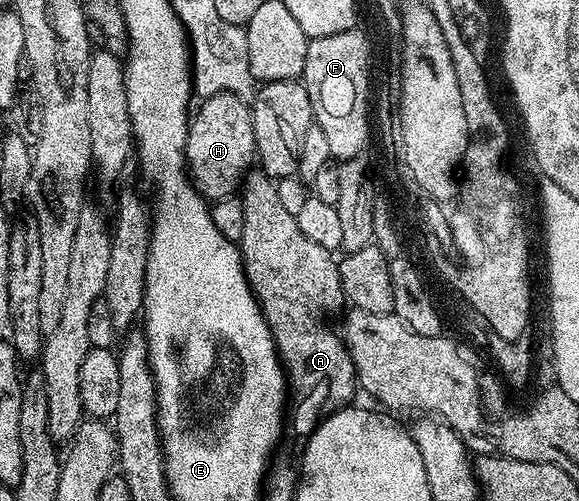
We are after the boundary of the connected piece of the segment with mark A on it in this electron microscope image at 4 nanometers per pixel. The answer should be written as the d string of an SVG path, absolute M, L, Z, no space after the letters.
M264 170L250 171L245 177L239 192L245 207L239 247L249 286L273 329L277 351L292 377L293 428L301 438L307 438L329 413L352 401L349 399L359 392L359 385L344 339L321 325L325 312L346 303L338 261L333 260L330 249L311 242L299 230L294 209L285 205L277 184Z

